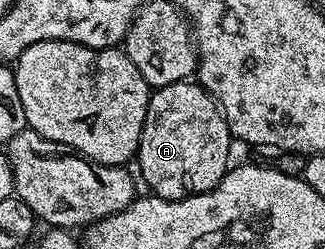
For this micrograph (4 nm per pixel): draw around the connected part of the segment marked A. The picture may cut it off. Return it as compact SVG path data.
M181 80L164 88L152 91L151 101L145 114L145 126L141 130L141 142L137 153L137 165L141 168L151 192L162 200L184 200L186 196L196 196L213 190L229 171L227 159L231 156L233 137L223 110L215 99L197 82Z

